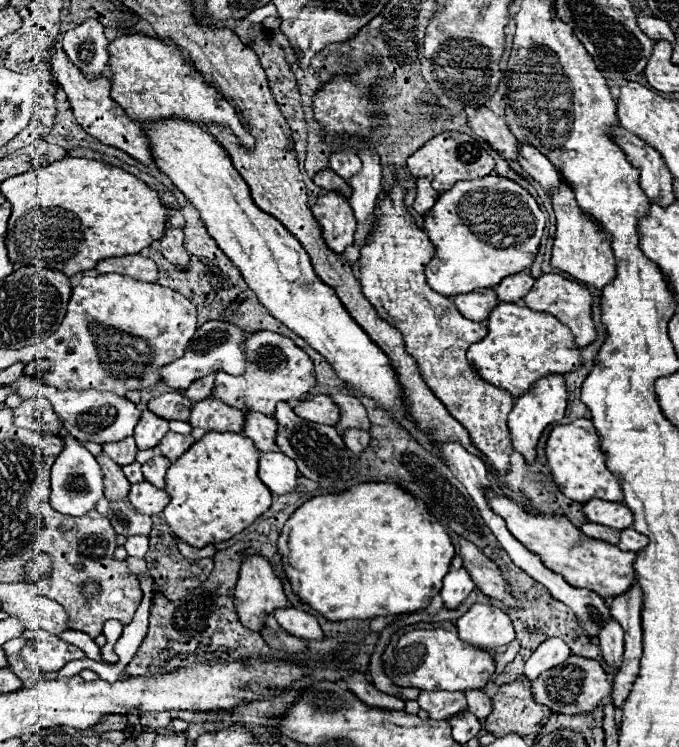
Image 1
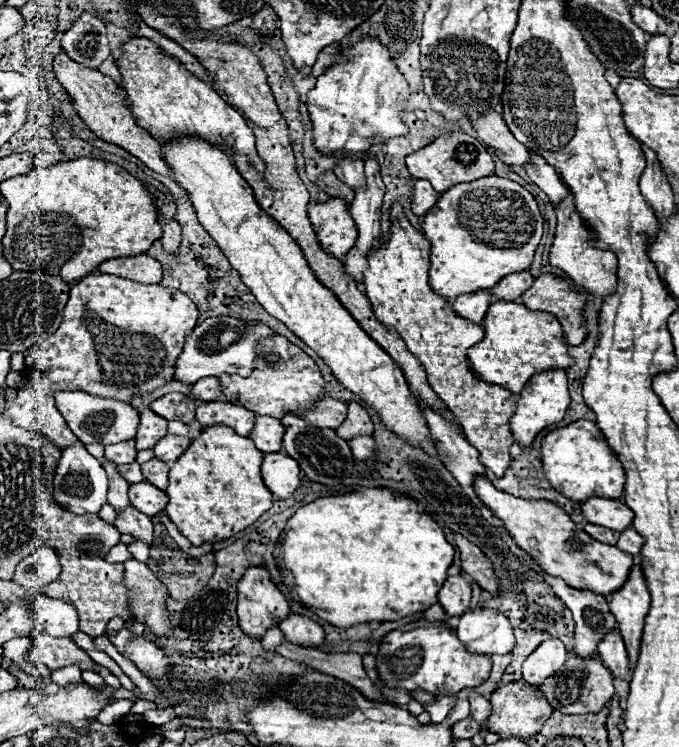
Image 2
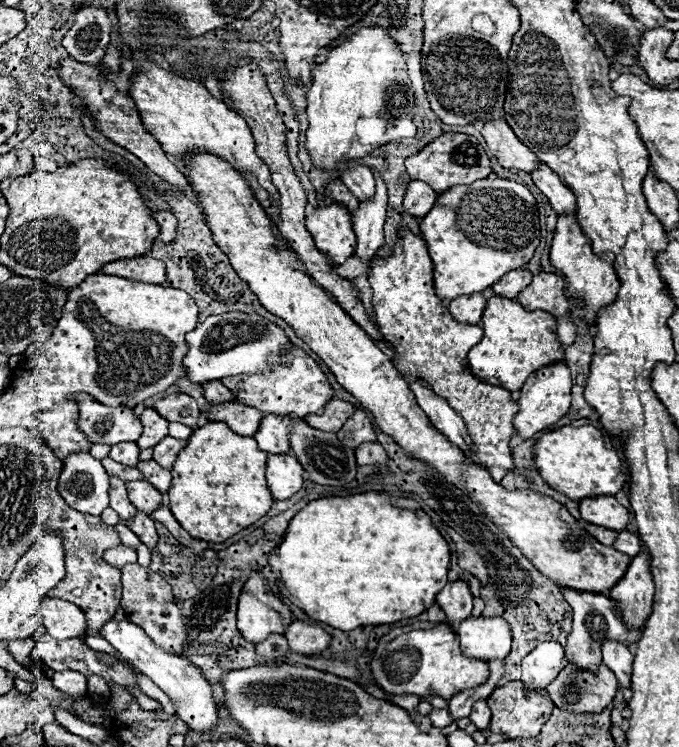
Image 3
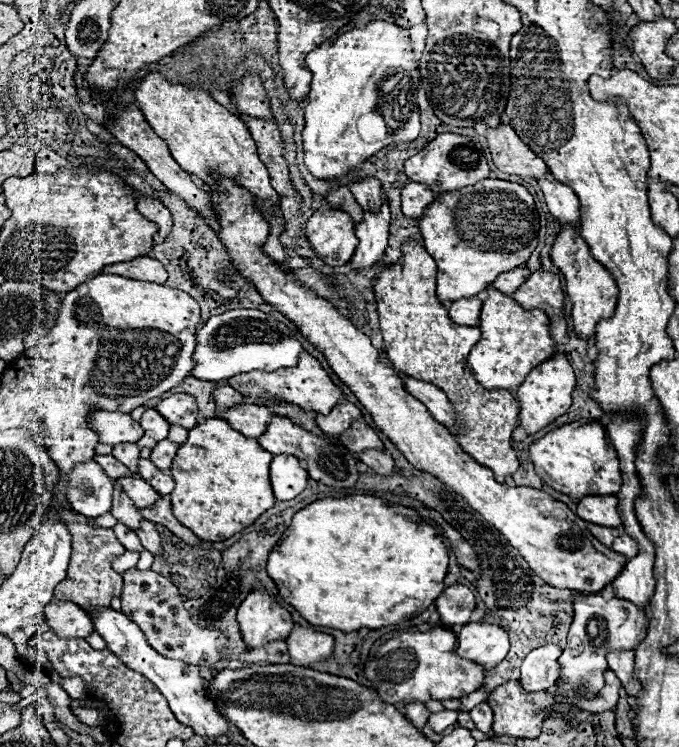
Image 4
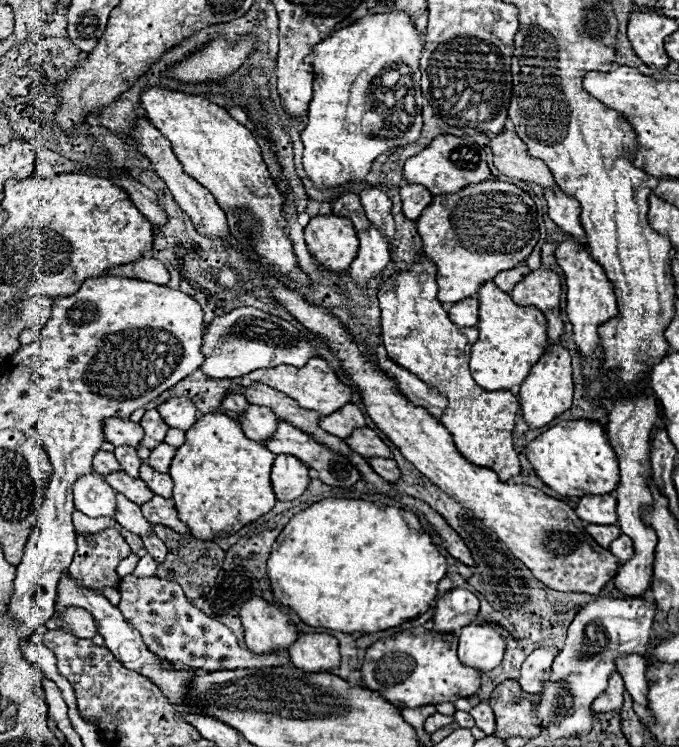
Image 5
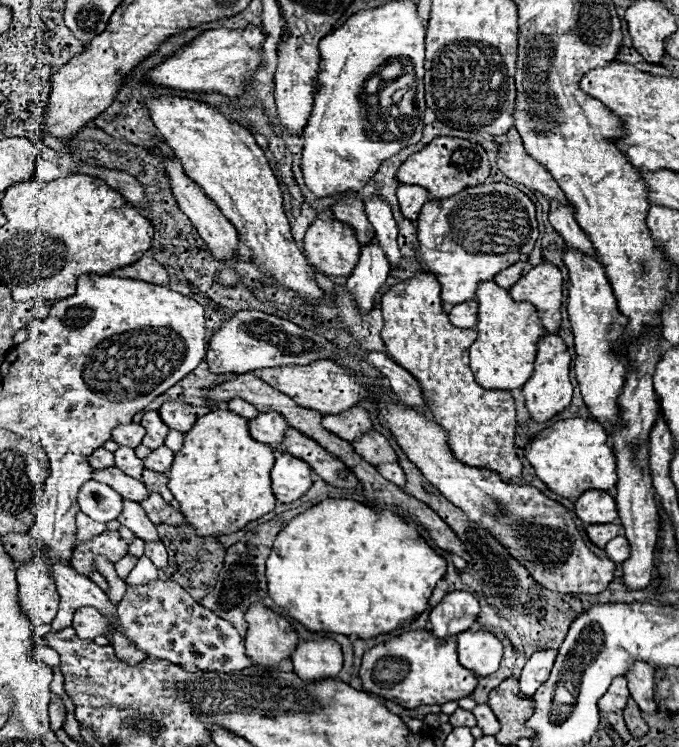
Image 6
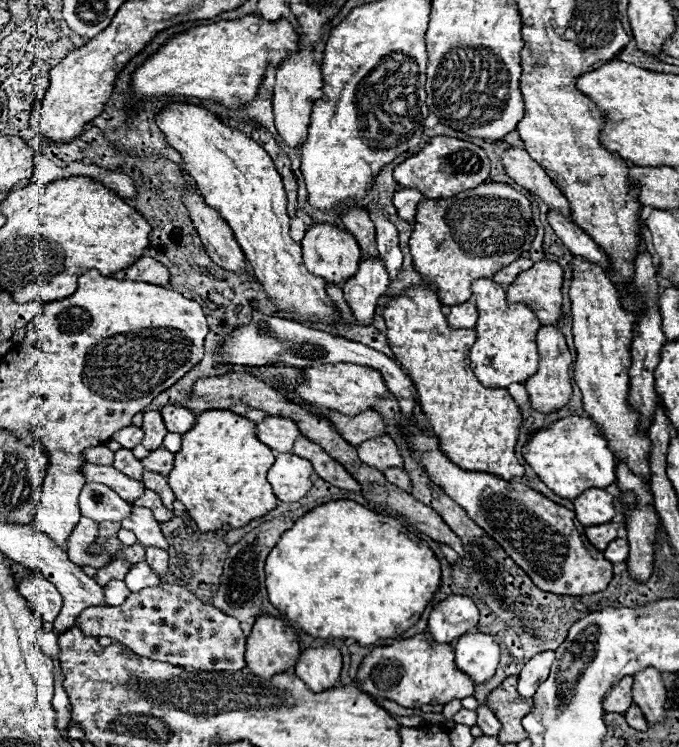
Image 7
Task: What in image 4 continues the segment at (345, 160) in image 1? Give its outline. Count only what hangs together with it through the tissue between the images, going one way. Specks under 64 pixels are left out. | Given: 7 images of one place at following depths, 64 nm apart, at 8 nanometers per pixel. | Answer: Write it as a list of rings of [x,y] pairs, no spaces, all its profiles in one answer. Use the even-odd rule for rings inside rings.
[[[362,178],[358,182],[352,182],[350,190],[356,196],[358,204],[368,212],[378,212],[380,206],[384,204],[382,188],[380,188],[380,182],[376,178]]]

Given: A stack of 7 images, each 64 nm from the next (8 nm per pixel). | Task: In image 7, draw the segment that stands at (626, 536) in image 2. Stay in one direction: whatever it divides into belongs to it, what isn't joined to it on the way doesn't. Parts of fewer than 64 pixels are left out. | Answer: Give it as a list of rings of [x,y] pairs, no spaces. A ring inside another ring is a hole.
[[[616,538],[614,542],[608,544],[608,548],[604,550],[604,556],[608,558],[608,562],[612,564],[622,564],[628,558],[628,540],[624,538]]]

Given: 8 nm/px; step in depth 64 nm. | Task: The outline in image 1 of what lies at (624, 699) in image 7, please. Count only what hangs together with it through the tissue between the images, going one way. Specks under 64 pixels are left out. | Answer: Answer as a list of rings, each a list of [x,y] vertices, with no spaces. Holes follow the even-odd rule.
[[[570,656],[568,662],[540,674],[538,680],[532,680],[532,694],[534,700],[540,704],[546,704],[554,712],[560,714],[580,714],[580,712],[592,712],[596,710],[604,700],[610,698],[612,684],[608,682],[608,674],[600,666],[600,662],[582,658],[582,656]]]

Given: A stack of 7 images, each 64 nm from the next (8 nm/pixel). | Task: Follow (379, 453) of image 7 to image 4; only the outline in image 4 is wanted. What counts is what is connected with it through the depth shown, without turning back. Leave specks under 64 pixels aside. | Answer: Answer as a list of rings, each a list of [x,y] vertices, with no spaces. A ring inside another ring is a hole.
[[[358,420],[354,422],[344,434],[338,436],[340,442],[350,450],[350,452],[360,452],[360,450],[384,450],[382,440],[378,434],[364,422]]]

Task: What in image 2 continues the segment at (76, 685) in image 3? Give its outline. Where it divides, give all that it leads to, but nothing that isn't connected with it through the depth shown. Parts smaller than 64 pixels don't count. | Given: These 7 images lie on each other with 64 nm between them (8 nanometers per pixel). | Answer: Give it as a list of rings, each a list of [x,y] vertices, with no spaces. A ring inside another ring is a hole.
[[[68,666],[62,670],[52,672],[52,682],[66,688],[66,686],[76,686],[82,682],[82,672],[78,670],[78,666]]]

